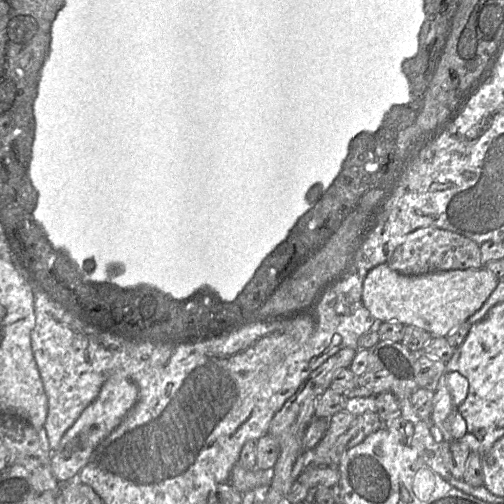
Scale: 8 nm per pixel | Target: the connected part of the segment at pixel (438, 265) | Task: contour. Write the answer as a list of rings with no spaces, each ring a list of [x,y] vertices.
[[[422,227],[411,232],[395,249],[387,264],[404,275],[484,267],[480,245],[463,235],[437,227]]]

